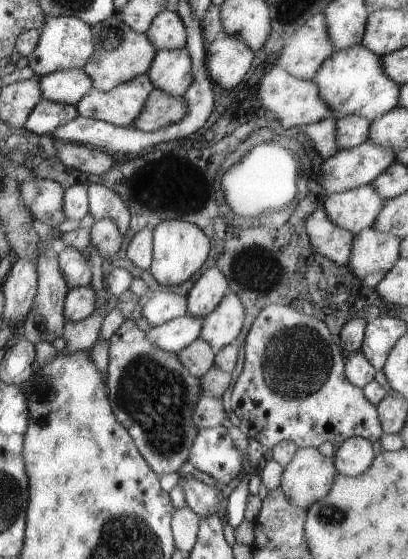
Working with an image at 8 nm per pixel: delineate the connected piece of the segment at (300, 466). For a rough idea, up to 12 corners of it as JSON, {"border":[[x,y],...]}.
{"border":[[298,447],[280,486],[295,506],[308,509],[329,494],[333,458]]}

